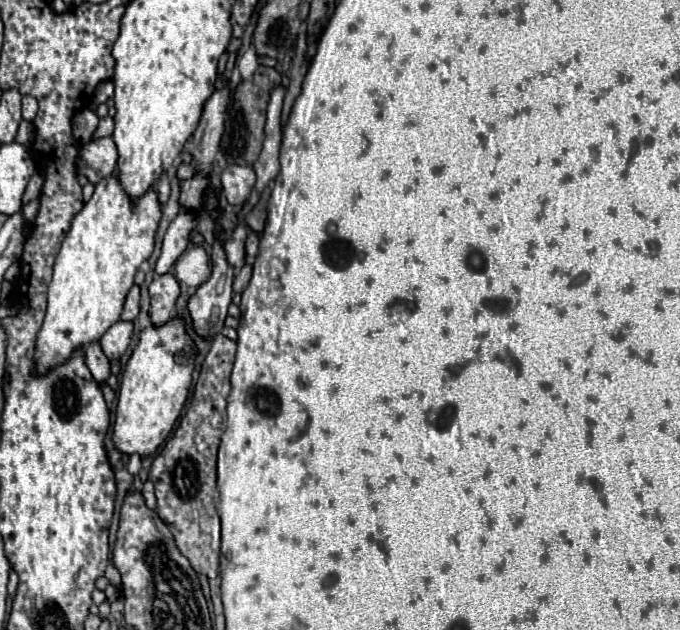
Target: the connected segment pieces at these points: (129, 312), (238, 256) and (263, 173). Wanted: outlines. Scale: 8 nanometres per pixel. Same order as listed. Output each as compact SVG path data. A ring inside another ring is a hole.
M134 285L126 297L126 305L124 305L124 313L122 319L124 321L134 321L138 315L138 299L140 299L140 287Z
M238 225L238 227L234 229L234 233L224 241L226 257L228 257L230 265L234 265L234 267L242 267L242 265L244 265L244 257L246 257L244 241L246 241L246 235L248 235L246 225Z
M276 87L270 95L268 103L268 121L266 121L266 139L262 145L262 153L258 161L254 163L256 171L256 191L264 191L264 187L278 175L280 163L278 163L278 151L282 141L282 129L280 129L280 111L282 111L282 99L284 99L284 87Z

